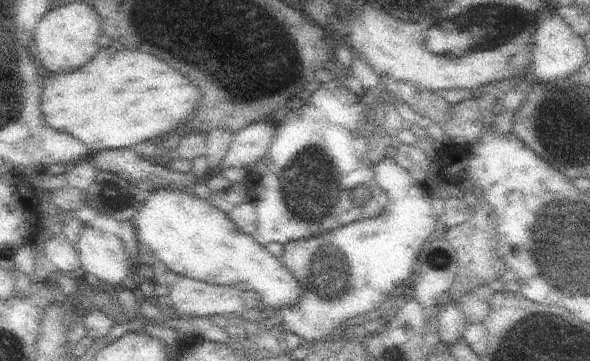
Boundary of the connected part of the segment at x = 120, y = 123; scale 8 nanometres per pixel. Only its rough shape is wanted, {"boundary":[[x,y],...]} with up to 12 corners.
{"boundary":[[99,52],[43,78],[41,114],[95,156],[179,128],[201,94],[163,60]]}

